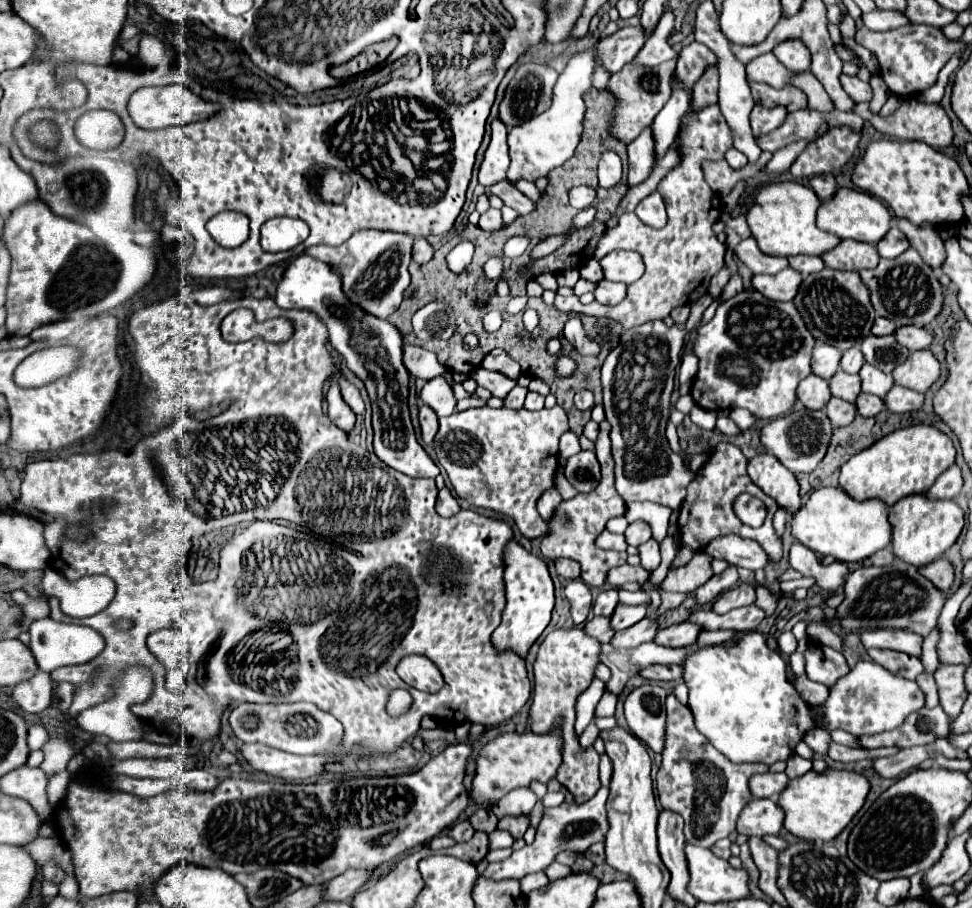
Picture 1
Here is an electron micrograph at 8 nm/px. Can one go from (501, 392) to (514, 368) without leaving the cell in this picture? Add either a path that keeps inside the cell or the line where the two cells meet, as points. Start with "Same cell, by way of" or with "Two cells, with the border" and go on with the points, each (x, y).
Two cells, with the border (481, 366), (492, 371), (503, 373), (504, 375), (510, 377), (510, 379), (516, 380)

